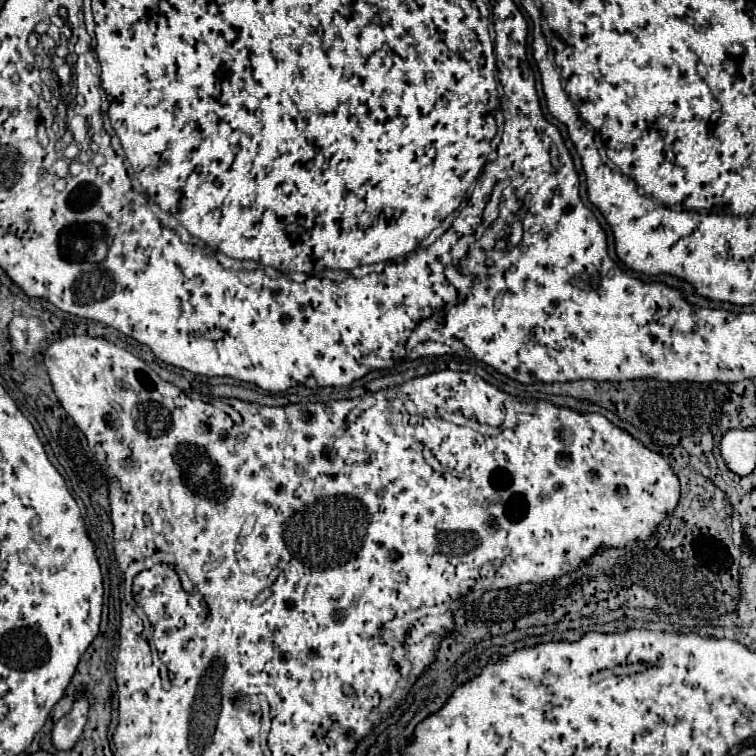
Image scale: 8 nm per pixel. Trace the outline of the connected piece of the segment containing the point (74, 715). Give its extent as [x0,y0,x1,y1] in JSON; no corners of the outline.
[51,696,89,752]

